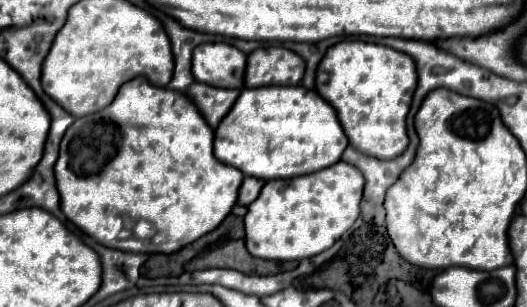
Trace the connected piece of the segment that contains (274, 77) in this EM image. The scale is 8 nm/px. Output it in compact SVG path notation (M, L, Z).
M260 47L248 55L244 87L298 85L304 61L286 47Z

